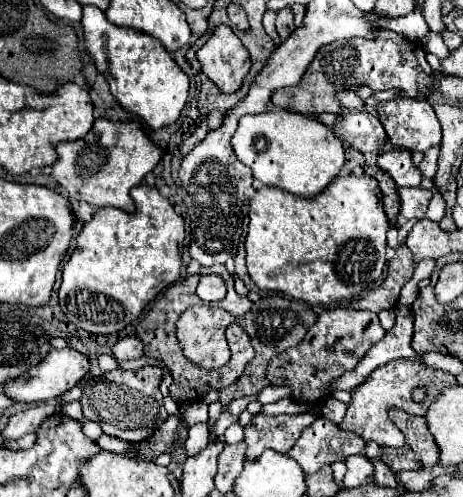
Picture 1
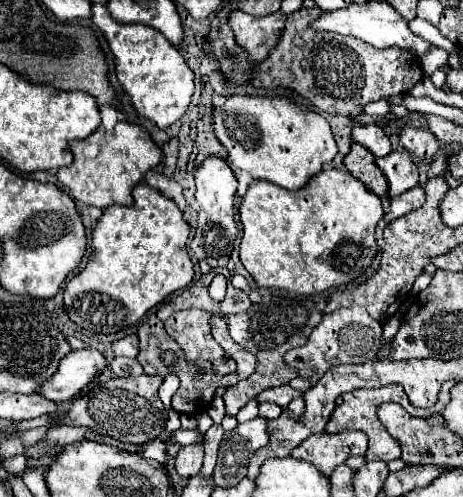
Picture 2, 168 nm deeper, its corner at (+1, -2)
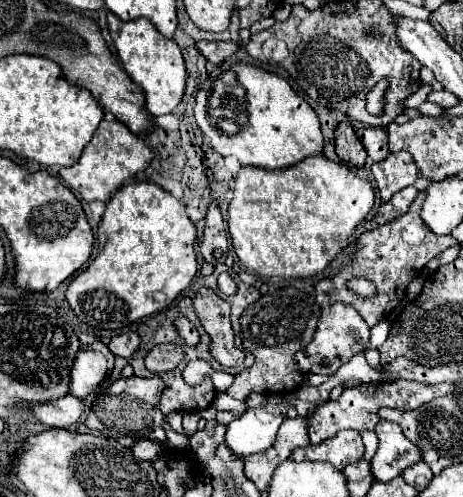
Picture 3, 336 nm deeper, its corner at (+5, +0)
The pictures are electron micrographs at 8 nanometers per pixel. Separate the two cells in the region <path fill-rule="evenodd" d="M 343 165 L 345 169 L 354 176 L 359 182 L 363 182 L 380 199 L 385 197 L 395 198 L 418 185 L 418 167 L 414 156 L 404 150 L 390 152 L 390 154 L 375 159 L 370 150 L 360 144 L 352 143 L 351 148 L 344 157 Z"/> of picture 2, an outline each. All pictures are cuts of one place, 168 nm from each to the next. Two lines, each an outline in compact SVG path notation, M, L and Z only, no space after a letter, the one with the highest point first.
M352 143L351 148L344 157L343 165L345 169L359 182L363 182L380 199L387 197L388 181L384 173L378 169L375 157L370 150L360 144Z
M404 150L375 159L378 169L388 181L387 197L395 198L418 185L418 167L414 156Z

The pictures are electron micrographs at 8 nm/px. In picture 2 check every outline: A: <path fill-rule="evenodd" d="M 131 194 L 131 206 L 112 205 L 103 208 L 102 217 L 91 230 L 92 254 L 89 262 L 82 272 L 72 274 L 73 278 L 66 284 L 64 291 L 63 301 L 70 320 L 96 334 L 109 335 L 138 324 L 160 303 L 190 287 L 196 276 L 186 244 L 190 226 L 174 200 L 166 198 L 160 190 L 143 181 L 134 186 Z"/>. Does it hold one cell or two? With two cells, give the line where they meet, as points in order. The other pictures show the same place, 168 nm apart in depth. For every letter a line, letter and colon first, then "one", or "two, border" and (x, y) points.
A: one

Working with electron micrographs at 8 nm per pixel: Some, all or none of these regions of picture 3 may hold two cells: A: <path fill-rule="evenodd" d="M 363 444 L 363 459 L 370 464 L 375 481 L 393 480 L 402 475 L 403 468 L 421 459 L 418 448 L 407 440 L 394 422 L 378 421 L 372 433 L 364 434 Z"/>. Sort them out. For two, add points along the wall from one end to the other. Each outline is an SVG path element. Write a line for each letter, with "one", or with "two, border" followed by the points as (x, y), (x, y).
A: two, border (371, 433), (377, 438), (378, 442), (369, 463)

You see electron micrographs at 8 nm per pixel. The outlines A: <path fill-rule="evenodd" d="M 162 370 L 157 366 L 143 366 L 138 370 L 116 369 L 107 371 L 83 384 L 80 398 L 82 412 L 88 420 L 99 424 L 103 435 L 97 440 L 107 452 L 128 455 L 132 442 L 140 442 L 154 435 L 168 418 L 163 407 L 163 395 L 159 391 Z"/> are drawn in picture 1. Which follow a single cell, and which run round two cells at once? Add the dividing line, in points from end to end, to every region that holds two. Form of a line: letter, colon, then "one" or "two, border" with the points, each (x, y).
A: two, border (103, 433), (119, 437), (130, 443)

